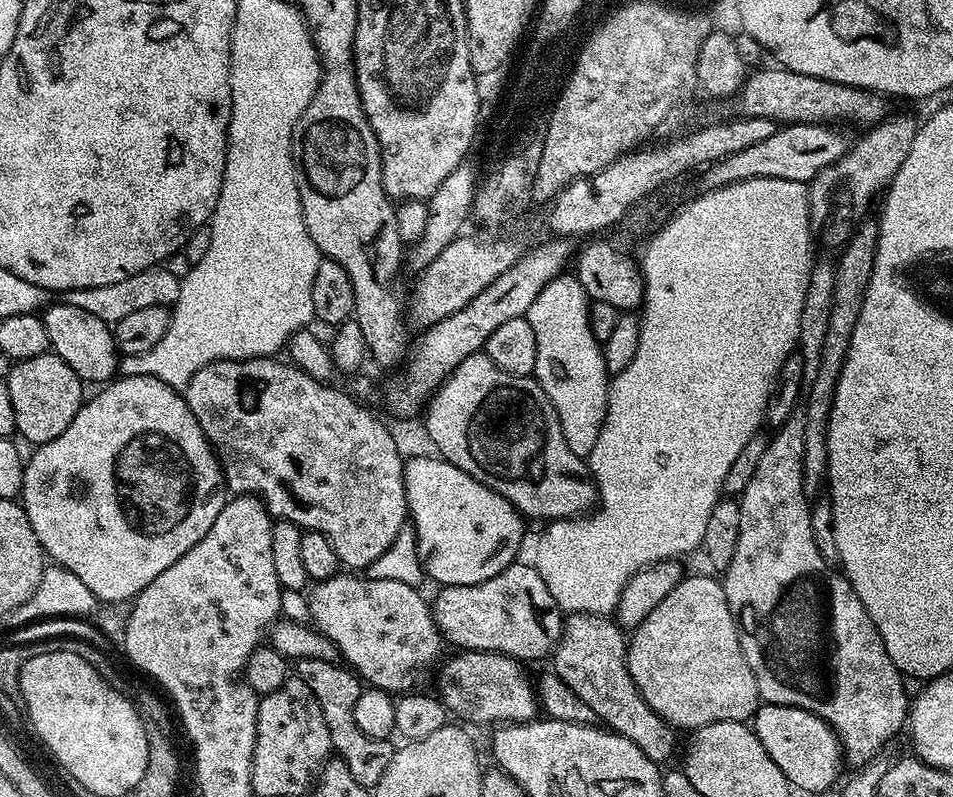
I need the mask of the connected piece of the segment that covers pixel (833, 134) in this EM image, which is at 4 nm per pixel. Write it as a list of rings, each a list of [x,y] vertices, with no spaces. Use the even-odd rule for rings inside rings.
[[[831,123],[826,124],[784,124],[777,127],[770,138],[765,138],[762,142],[757,142],[755,146],[746,146],[746,150],[738,150],[738,154],[730,154],[726,158],[707,165],[699,173],[701,189],[711,190],[714,188],[725,188],[731,184],[737,184],[743,180],[757,180],[758,178],[782,178],[790,182],[798,182],[807,185],[820,171],[839,161],[849,152],[850,139],[844,132],[839,132],[839,127]]]

